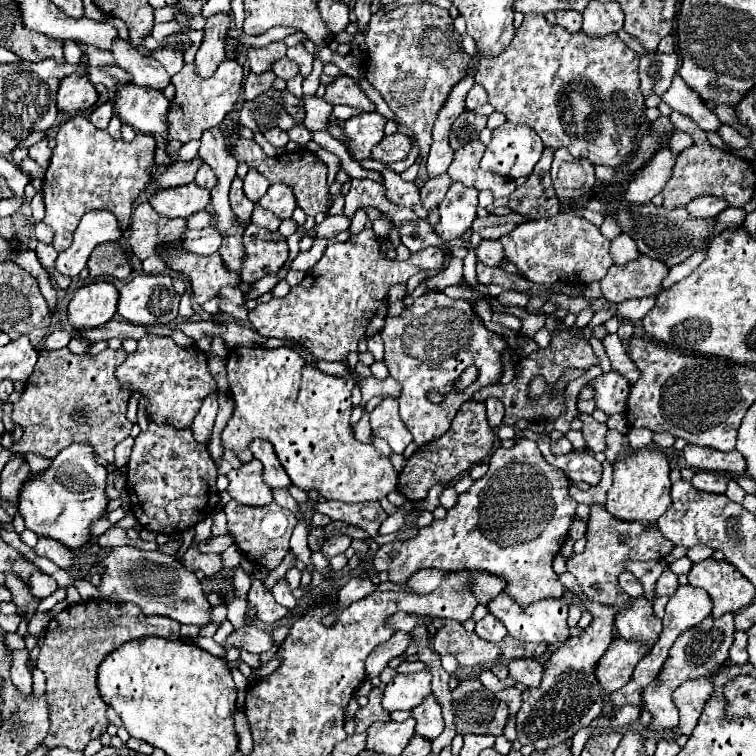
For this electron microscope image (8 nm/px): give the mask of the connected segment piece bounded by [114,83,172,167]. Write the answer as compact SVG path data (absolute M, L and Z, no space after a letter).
M134 83L120 87L116 93L116 113L122 123L134 127L140 133L152 135L156 139L154 163L158 167L170 167L172 159L166 151L168 147L168 109L170 101L160 91L136 87Z

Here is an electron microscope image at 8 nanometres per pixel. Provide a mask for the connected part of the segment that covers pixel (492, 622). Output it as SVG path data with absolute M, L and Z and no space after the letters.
M488 613L482 621L476 623L476 635L486 641L502 641L508 635L508 631L494 615Z

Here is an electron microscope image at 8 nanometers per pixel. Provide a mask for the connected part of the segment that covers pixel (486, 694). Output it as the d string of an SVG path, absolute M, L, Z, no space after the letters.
M462 681L454 691L456 731L478 735L502 735L508 721L508 707L490 691L482 689L480 681Z

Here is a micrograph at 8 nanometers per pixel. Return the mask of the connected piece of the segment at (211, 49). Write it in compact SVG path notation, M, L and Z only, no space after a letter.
M220 11L212 17L206 19L206 27L204 27L204 41L196 53L196 69L202 77L210 77L216 67L226 59L226 37L228 37L228 29L230 29L230 13L228 11Z

